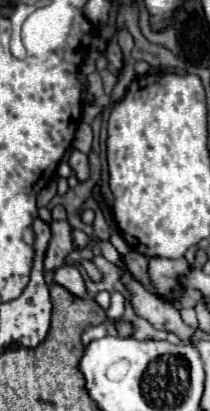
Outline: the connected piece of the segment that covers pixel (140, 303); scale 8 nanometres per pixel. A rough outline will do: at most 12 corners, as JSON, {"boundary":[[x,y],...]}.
{"boundary":[[129,273],[123,283],[133,307],[153,327],[173,331],[185,341],[193,329],[179,311],[145,291]]}

